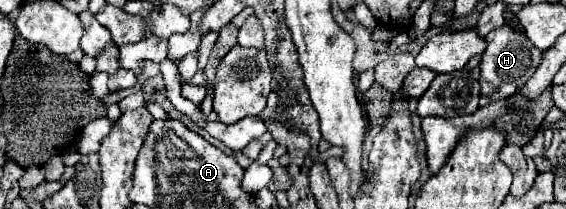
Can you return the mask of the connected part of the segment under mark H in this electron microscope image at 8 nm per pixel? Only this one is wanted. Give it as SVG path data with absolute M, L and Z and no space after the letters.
M508 25L490 31L486 35L486 51L484 51L482 61L480 61L482 95L488 95L496 101L512 97L534 75L536 67L540 65L540 57L542 57L542 51L536 49L524 35L516 33Z

